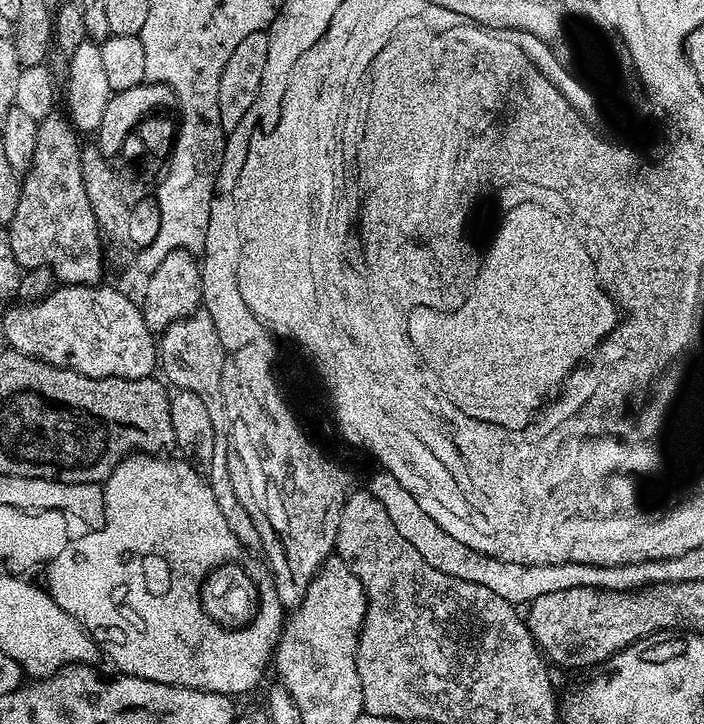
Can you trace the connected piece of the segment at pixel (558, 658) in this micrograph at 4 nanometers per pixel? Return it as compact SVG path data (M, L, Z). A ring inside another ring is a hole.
M649 588L648 596L592 596L592 592L554 590L554 594L542 594L527 605L526 623L549 665L591 669L635 640L663 633L660 624L672 624L672 620L668 620L668 608L660 600L664 596L660 592L652 596Z

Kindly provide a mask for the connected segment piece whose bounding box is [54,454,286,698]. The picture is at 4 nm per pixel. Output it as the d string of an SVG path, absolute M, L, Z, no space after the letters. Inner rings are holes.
M133 454L127 456L104 481L102 485L104 497L102 515L104 515L105 524L101 526L100 532L89 530L83 533L84 546L78 549L67 548L64 551L64 556L60 556L60 561L57 562L54 570L56 600L60 600L60 604L64 604L64 608L68 608L68 612L74 613L74 619L89 632L93 640L99 642L99 651L103 655L105 652L120 667L119 671L123 675L146 678L163 684L173 684L179 688L217 692L223 696L237 698L244 693L251 693L253 690L259 689L260 679L263 678L264 671L267 668L269 671L276 655L276 644L280 640L280 633L284 631L286 623L286 610L282 606L282 598L278 596L276 581L272 579L271 571L263 563L260 563L261 565L256 564L250 568L252 580L256 583L259 592L259 604L256 616L247 625L240 628L227 628L207 615L200 599L200 589L203 586L204 579L216 567L239 561L242 545L234 534L234 530L230 528L230 522L226 522L222 510L219 509L211 483L201 473L200 477L192 469L195 467L187 459L175 460L174 457L168 455L172 454Z

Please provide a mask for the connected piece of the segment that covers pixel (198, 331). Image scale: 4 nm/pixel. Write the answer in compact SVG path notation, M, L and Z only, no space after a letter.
M197 310L193 316L179 320L165 330L158 340L158 360L162 365L162 372L164 368L163 379L173 389L190 390L198 394L202 402L206 402L212 421L218 426L229 423L228 412L224 408L222 398L222 372L225 359L226 350L222 346L222 338L218 338L218 330L214 330L214 322L203 310Z

